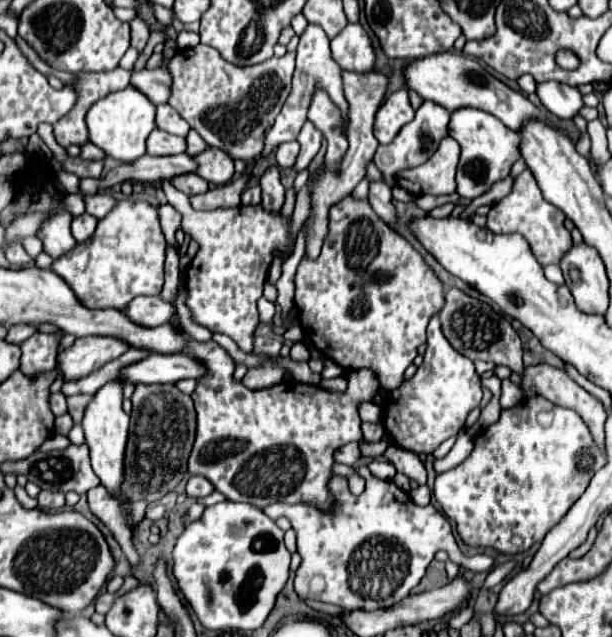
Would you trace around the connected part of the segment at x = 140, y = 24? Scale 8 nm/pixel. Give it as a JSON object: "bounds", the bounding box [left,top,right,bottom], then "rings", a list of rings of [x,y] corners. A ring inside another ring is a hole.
{"bounds":[130,17,150,53],"rings":[[[134,17],[134,19],[130,21],[130,29],[132,29],[132,41],[130,41],[130,45],[132,45],[138,53],[142,53],[144,47],[146,47],[146,41],[148,41],[148,37],[150,37],[150,27],[148,27],[148,23],[146,23],[144,19]]]}

